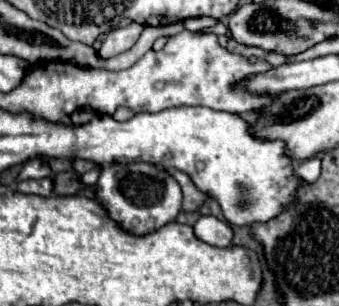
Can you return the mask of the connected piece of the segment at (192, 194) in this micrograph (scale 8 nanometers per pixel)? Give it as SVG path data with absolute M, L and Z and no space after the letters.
M174 169L172 171L172 177L178 181L178 185L182 187L182 195L184 195L184 201L182 201L182 209L184 211L188 211L188 213L192 213L192 211L198 211L198 207L202 205L202 201L206 199L196 187L194 187L194 183L190 181L190 177L186 175L186 173L182 173L182 171L178 171L178 169Z

